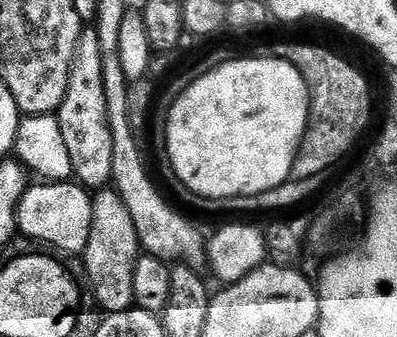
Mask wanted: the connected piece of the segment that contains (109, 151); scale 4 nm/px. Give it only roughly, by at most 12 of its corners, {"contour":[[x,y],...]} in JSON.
{"contour":[[80,36],[57,111],[72,170],[111,177],[98,36]]}

